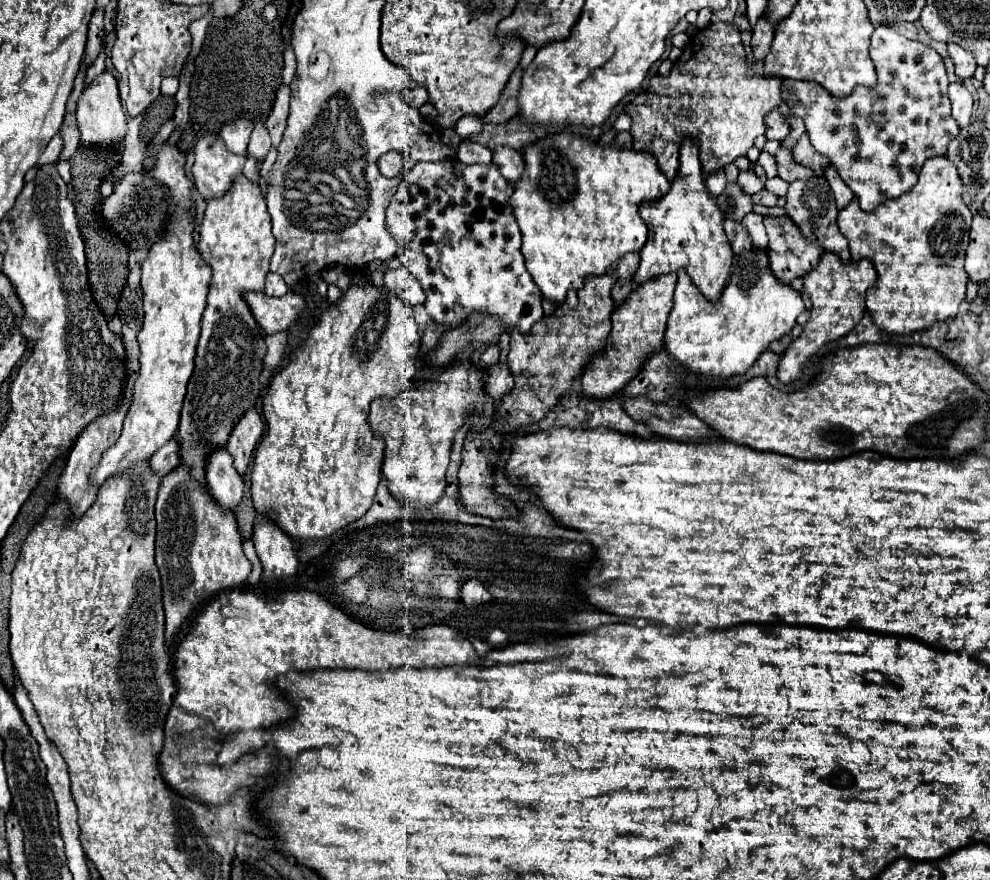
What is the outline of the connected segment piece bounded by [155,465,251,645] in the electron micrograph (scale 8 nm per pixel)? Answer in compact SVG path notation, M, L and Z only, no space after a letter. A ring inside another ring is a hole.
M177 465L161 479L155 517L155 561L163 581L163 605L167 617L165 637L171 645L201 603L223 589L241 587L247 581L251 573L251 561L243 553L235 515L215 509L209 489L195 485L195 481L191 481L191 473L187 473L183 465Z

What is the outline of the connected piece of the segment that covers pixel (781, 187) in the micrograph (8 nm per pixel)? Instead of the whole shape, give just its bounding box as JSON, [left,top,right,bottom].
[767,177,787,197]

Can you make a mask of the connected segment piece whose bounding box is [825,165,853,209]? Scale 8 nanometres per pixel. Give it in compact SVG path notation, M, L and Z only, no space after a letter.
M829 165L829 169L825 171L825 179L827 179L827 183L829 183L829 187L831 187L833 195L835 195L837 207L843 209L853 199L853 191L843 183L843 179L839 177L839 173L835 171L833 165Z

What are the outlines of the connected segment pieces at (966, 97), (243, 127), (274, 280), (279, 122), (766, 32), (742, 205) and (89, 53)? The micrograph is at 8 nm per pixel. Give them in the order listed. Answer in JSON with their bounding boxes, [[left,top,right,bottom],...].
[[949,83,973,127],[219,119,253,155],[263,273,289,297],[265,83,289,147],[751,17,773,61],[717,183,753,221],[85,9,103,65]]

